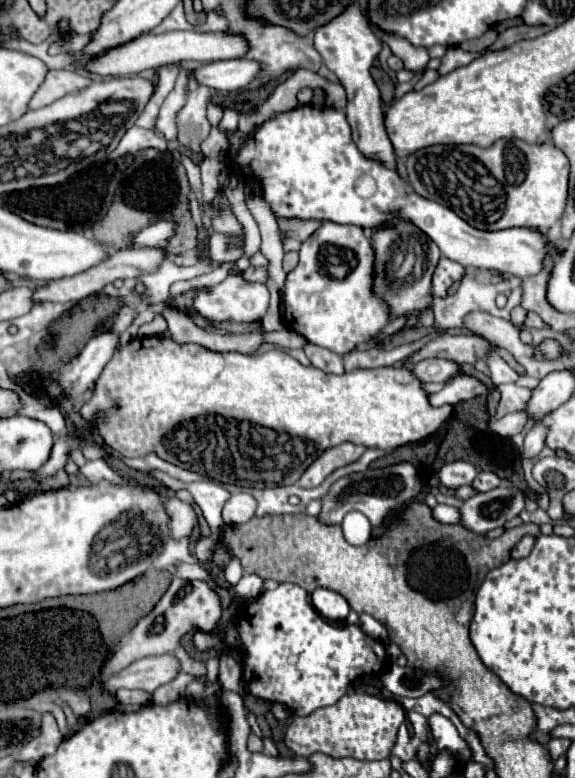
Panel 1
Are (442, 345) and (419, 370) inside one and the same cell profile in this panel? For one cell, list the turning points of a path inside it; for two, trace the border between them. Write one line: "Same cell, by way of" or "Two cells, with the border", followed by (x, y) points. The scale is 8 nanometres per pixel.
Two cells, with the border (412, 370), (420, 361), (424, 361), (424, 359), (433, 358), (449, 359), (463, 366)

